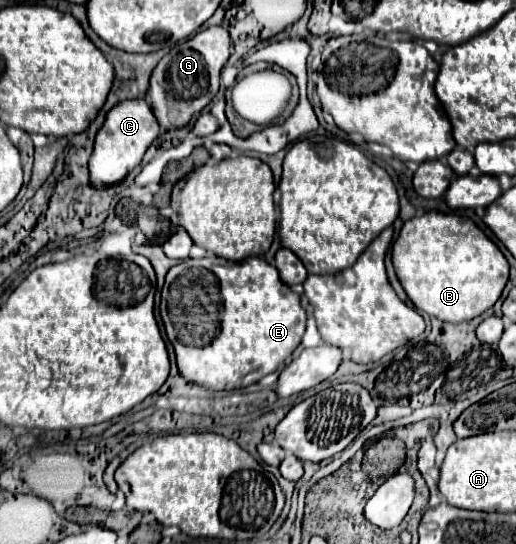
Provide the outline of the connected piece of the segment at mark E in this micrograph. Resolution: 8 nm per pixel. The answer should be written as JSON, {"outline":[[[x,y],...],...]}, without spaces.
{"outline":[[[216,255],[204,259],[184,259],[174,265],[162,287],[160,315],[166,335],[176,351],[180,373],[190,381],[208,389],[242,389],[258,383],[282,363],[300,345],[306,331],[306,311],[300,305],[300,295],[294,293],[278,275],[278,269],[260,257],[244,261],[226,261]]]}

